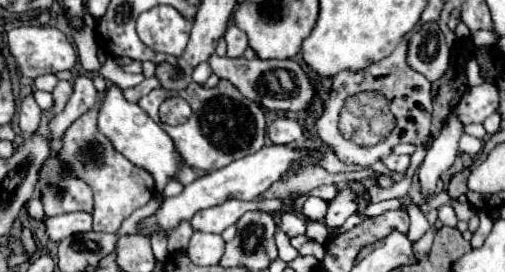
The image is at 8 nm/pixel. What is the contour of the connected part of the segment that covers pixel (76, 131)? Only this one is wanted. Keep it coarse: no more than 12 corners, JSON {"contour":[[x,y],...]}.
{"contour":[[97,130],[63,136],[61,158],[95,194],[93,230],[115,232],[153,196],[153,176]]}

